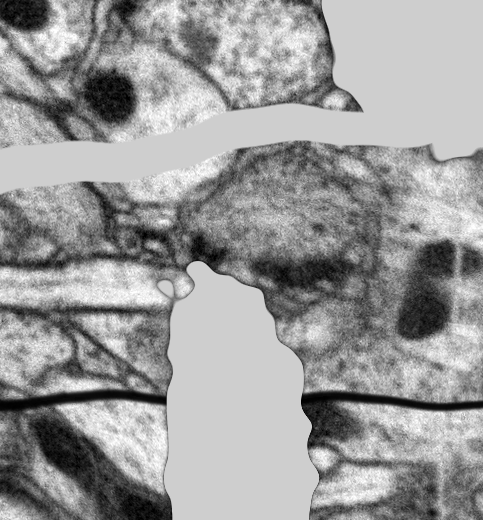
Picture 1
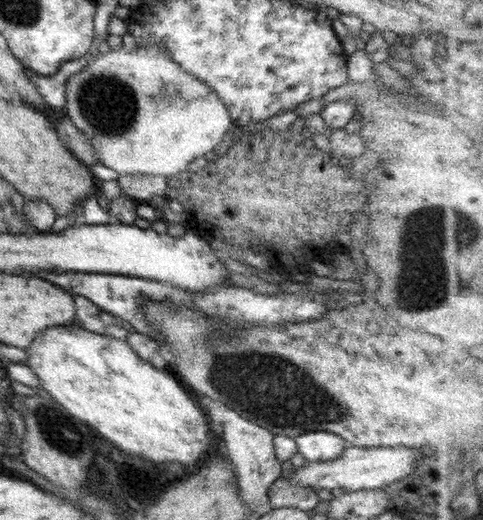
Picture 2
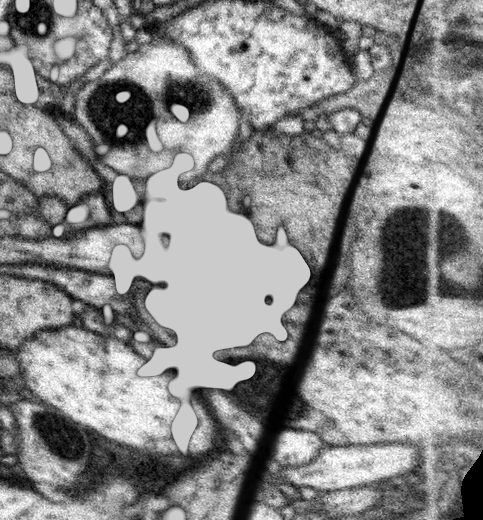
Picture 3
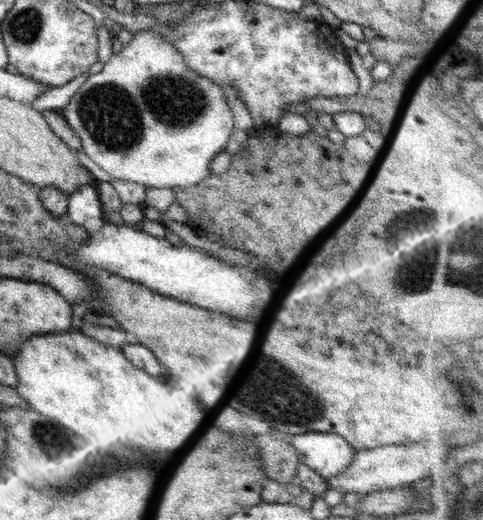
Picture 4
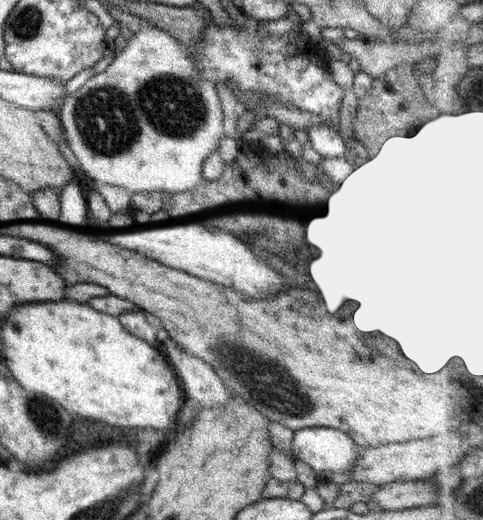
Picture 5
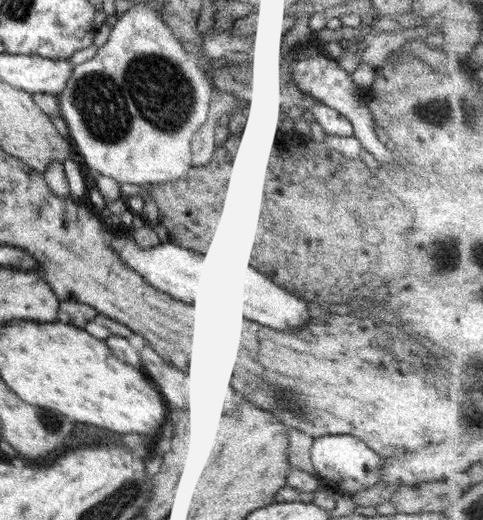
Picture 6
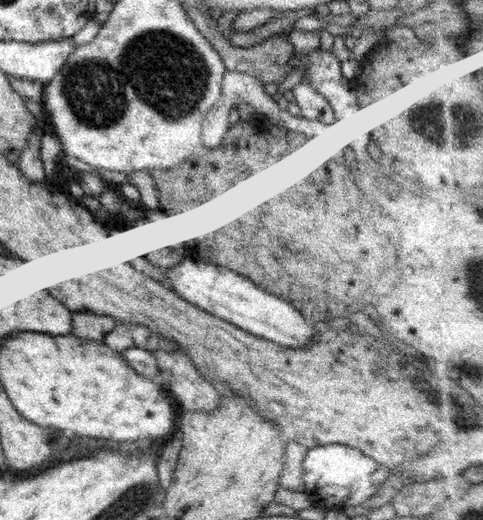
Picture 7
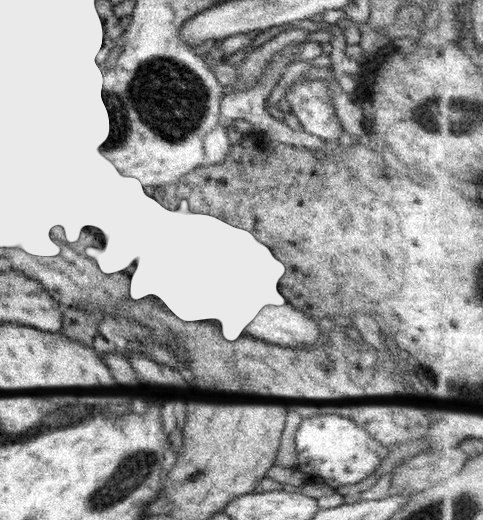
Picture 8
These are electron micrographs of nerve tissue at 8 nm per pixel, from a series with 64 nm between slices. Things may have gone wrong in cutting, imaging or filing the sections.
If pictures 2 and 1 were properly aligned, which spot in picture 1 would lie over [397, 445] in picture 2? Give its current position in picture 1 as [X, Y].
[394, 460]

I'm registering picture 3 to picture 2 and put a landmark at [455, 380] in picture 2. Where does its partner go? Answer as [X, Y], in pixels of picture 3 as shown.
[437, 380]

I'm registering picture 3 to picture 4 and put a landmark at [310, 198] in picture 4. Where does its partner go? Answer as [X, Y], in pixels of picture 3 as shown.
[300, 195]

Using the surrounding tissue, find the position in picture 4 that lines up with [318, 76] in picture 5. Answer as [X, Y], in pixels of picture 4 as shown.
[335, 66]

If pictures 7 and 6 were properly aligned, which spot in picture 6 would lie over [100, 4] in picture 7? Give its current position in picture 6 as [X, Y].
[102, 21]

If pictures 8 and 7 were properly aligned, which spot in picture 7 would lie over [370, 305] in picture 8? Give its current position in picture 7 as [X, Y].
[372, 307]

